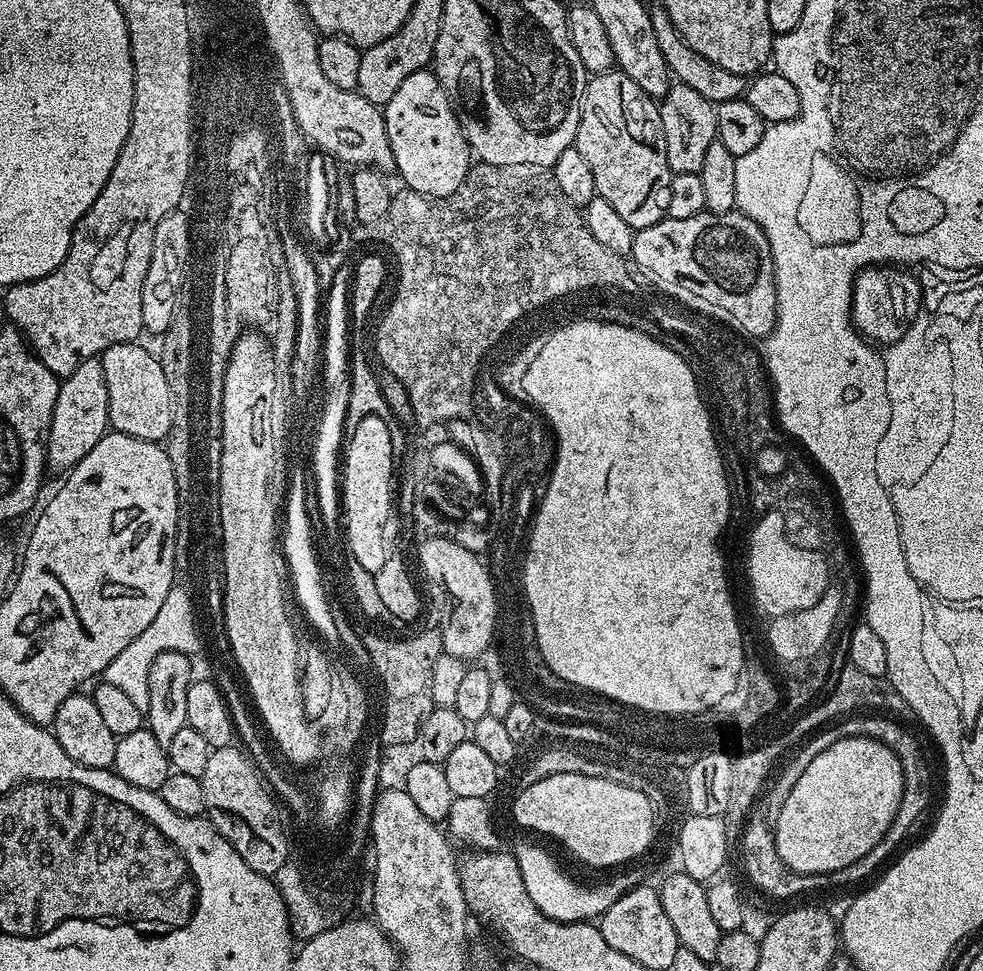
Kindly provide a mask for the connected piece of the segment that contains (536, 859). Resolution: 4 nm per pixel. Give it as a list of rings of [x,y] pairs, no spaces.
[[[522,842],[516,848],[513,847],[512,853],[518,862],[530,898],[547,917],[554,918],[556,921],[588,922],[597,919],[629,889],[637,888],[645,881],[643,870],[634,868],[629,874],[620,874],[610,882],[588,886],[570,878],[544,849],[530,842]]]

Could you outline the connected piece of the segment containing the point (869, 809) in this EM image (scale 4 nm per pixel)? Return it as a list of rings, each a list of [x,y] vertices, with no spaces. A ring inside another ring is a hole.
[[[857,734],[842,738],[834,742],[834,746],[822,750],[822,754],[802,770],[802,778],[787,790],[788,797],[774,819],[778,858],[782,858],[784,865],[799,876],[827,877],[829,873],[858,862],[862,854],[870,854],[870,850],[882,842],[900,809],[904,775],[900,760],[889,744]]]

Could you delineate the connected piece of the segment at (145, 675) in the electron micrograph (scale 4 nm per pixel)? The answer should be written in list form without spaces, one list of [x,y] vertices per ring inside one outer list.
[[[172,588],[162,601],[154,622],[150,622],[150,626],[146,626],[146,630],[142,630],[142,634],[138,634],[138,638],[134,638],[134,642],[130,642],[130,646],[126,646],[126,650],[122,650],[122,654],[118,654],[118,658],[114,658],[110,666],[106,666],[102,674],[103,683],[122,690],[134,701],[134,706],[138,706],[140,712],[147,713],[150,702],[150,662],[154,662],[154,658],[158,658],[158,654],[163,652],[185,652],[194,648],[196,632],[192,625],[188,596]]]

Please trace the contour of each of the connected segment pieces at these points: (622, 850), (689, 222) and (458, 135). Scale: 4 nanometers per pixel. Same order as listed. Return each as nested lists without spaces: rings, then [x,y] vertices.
[[[558,773],[553,776],[542,778],[541,781],[534,782],[532,786],[526,789],[519,790],[515,793],[516,801],[512,804],[512,816],[524,828],[533,828],[536,832],[541,832],[544,836],[553,836],[560,844],[565,844],[578,859],[584,864],[589,864],[592,868],[612,868],[615,864],[624,864],[627,860],[643,857],[641,851],[644,845],[650,838],[657,838],[658,830],[656,830],[657,813],[654,811],[651,801],[647,795],[639,788],[632,788],[630,785],[615,784],[610,785],[605,783],[605,779],[594,780],[591,777],[584,777],[582,774]]]
[[[733,210],[726,214],[714,214],[710,211],[702,211],[694,214],[694,218],[674,218],[662,219],[656,225],[637,231],[632,238],[632,254],[631,259],[636,260],[635,267],[641,268],[644,272],[652,275],[652,280],[664,292],[669,292],[672,296],[677,296],[684,304],[689,304],[692,308],[697,308],[704,316],[713,316],[713,321],[719,322],[721,325],[727,326],[735,333],[743,334],[745,337],[760,336],[766,338],[772,333],[772,327],[776,324],[776,267],[772,261],[772,251],[770,250],[770,242],[766,238],[766,234],[762,230],[762,226],[758,226],[758,222],[754,222],[750,217],[743,216],[739,210]]]
[[[425,70],[410,74],[394,98],[383,105],[384,121],[386,122],[386,134],[390,138],[390,150],[395,171],[400,171],[400,176],[405,180],[407,187],[414,192],[420,192],[423,196],[449,196],[462,186],[469,168],[474,163],[472,149],[469,148],[466,138],[462,134],[460,120],[456,116],[456,109],[448,100],[446,90],[442,90],[440,80],[435,71]]]

